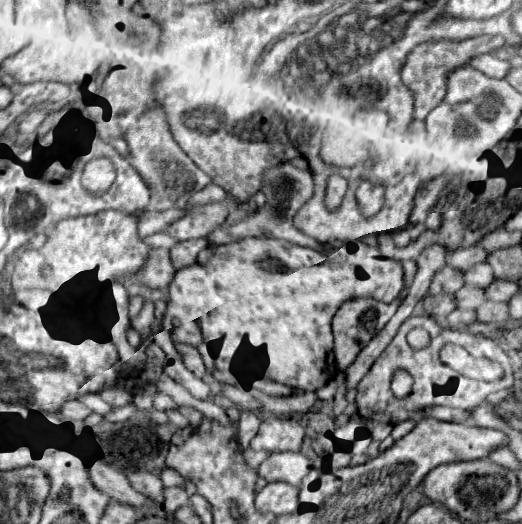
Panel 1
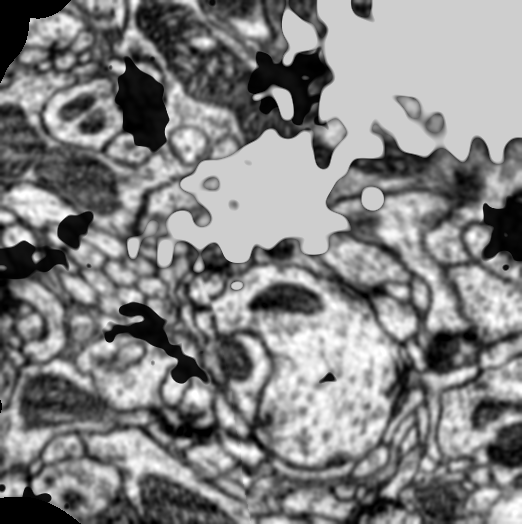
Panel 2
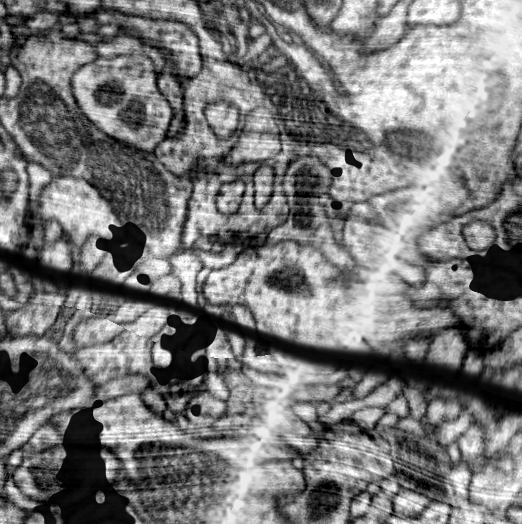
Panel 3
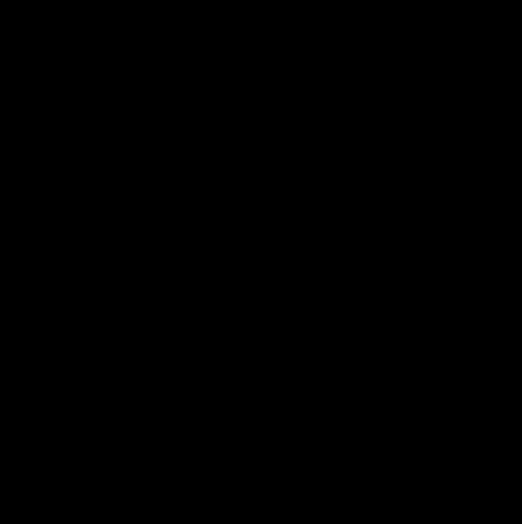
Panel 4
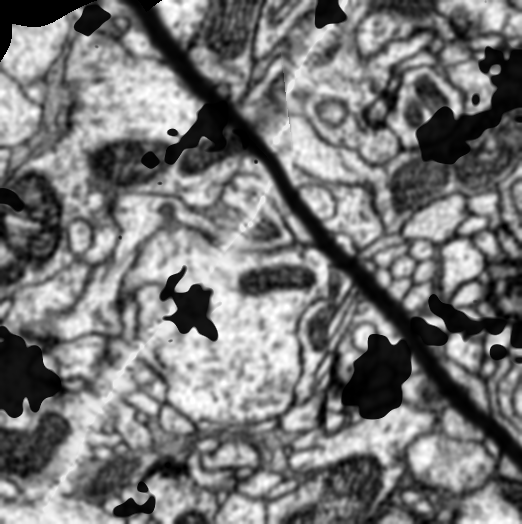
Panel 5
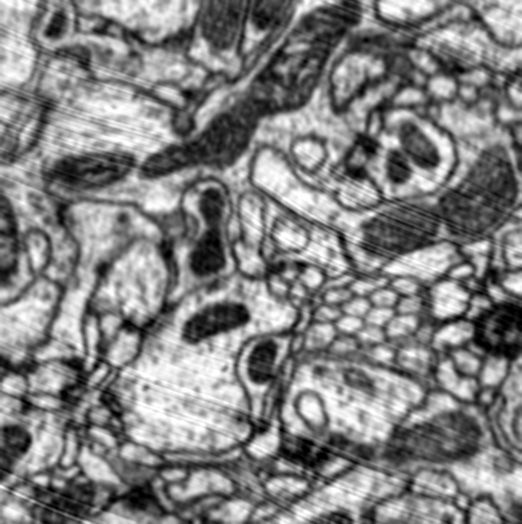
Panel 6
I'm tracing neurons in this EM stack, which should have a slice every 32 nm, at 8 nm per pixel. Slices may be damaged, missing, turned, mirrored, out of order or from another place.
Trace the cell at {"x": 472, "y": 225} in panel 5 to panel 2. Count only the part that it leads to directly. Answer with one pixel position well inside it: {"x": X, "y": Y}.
{"x": 4, "y": 217}

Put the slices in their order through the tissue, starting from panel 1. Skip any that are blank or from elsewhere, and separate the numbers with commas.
1, 3, 2, 6, 5

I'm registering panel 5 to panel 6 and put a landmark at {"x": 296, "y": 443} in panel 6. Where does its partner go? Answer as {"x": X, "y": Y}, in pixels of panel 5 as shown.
{"x": 343, "y": 377}

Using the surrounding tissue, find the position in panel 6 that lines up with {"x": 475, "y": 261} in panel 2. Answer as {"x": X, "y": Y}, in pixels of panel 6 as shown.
{"x": 40, "y": 276}

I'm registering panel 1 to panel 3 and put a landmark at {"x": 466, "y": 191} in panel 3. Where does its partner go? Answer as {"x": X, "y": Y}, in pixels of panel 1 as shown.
{"x": 128, "y": 130}

